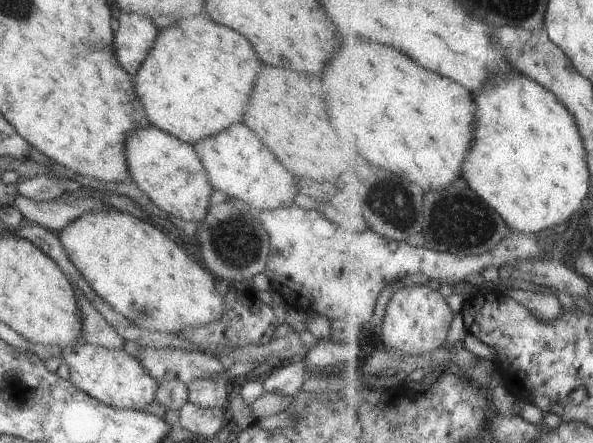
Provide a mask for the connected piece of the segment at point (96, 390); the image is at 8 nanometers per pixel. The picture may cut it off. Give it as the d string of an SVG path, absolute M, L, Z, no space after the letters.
M83 341L69 345L62 350L62 360L70 370L70 381L77 387L112 407L133 410L146 410L146 406L154 402L155 391L159 388L159 383L146 371L146 368L137 358L127 354L120 348L108 349L98 347Z

